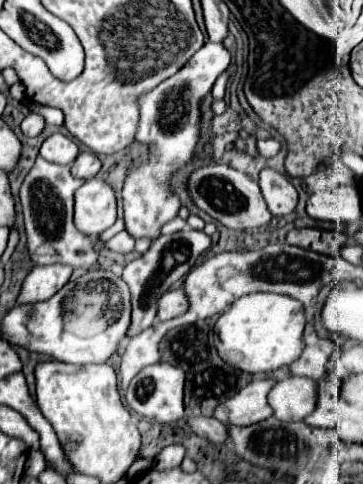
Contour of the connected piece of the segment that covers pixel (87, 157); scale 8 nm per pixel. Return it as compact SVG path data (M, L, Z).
M79 153L73 167L71 167L71 173L73 177L81 177L81 179L93 179L101 169L101 161L95 153Z

